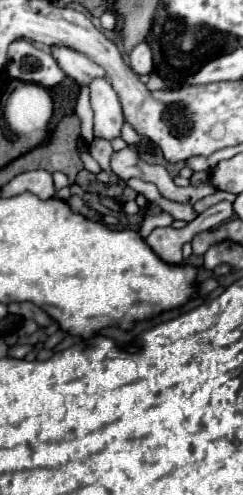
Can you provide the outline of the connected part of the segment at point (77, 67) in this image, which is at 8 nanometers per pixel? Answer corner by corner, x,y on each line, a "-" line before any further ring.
53,45
51,55
59,63
59,67
79,85
87,85
95,77
105,77
105,71
97,63
93,63
87,55
75,49
69,49
65,45

